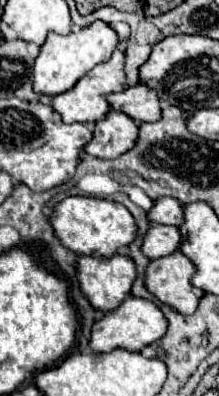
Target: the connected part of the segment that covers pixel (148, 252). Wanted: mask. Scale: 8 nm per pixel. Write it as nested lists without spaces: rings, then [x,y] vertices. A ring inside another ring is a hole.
[[[153,223],[147,231],[147,235],[143,237],[141,253],[149,259],[165,257],[165,255],[177,251],[179,243],[181,243],[181,235],[179,235],[177,227],[167,227],[167,225]]]

